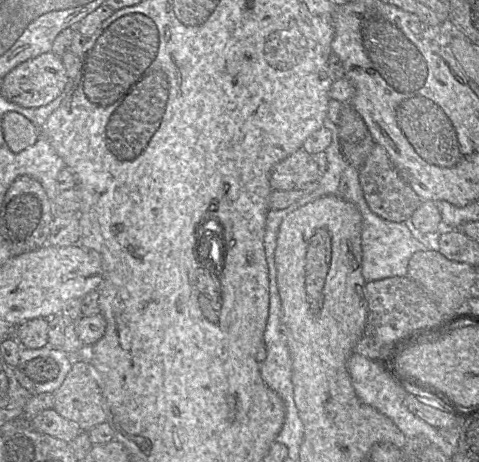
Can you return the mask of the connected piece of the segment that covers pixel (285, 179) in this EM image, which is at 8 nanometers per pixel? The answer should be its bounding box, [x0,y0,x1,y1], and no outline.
[269,148,319,190]

